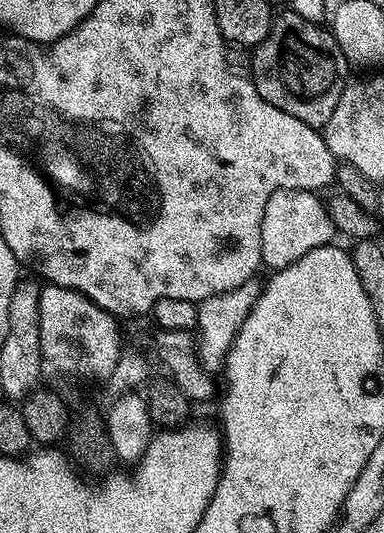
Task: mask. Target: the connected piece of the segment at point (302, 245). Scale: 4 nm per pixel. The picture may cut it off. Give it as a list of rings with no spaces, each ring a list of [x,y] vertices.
[[[278,190],[265,204],[261,224],[262,265],[272,271],[283,270],[293,260],[301,260],[313,248],[330,246],[336,241],[337,231],[329,220],[324,199],[314,190]]]

